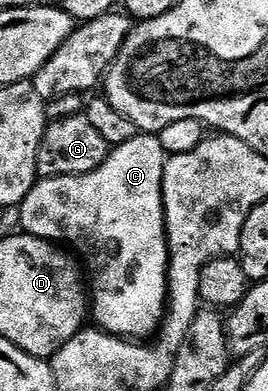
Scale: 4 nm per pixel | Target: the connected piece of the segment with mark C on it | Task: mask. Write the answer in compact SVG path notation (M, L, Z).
M141 132L129 140L129 144L114 147L105 164L93 172L81 176L39 178L17 208L22 233L70 248L81 259L86 273L95 274L89 278L90 317L95 317L94 325L98 329L119 338L150 339L162 327L167 312L169 252L163 211L163 169L168 157L161 148L159 137Z

